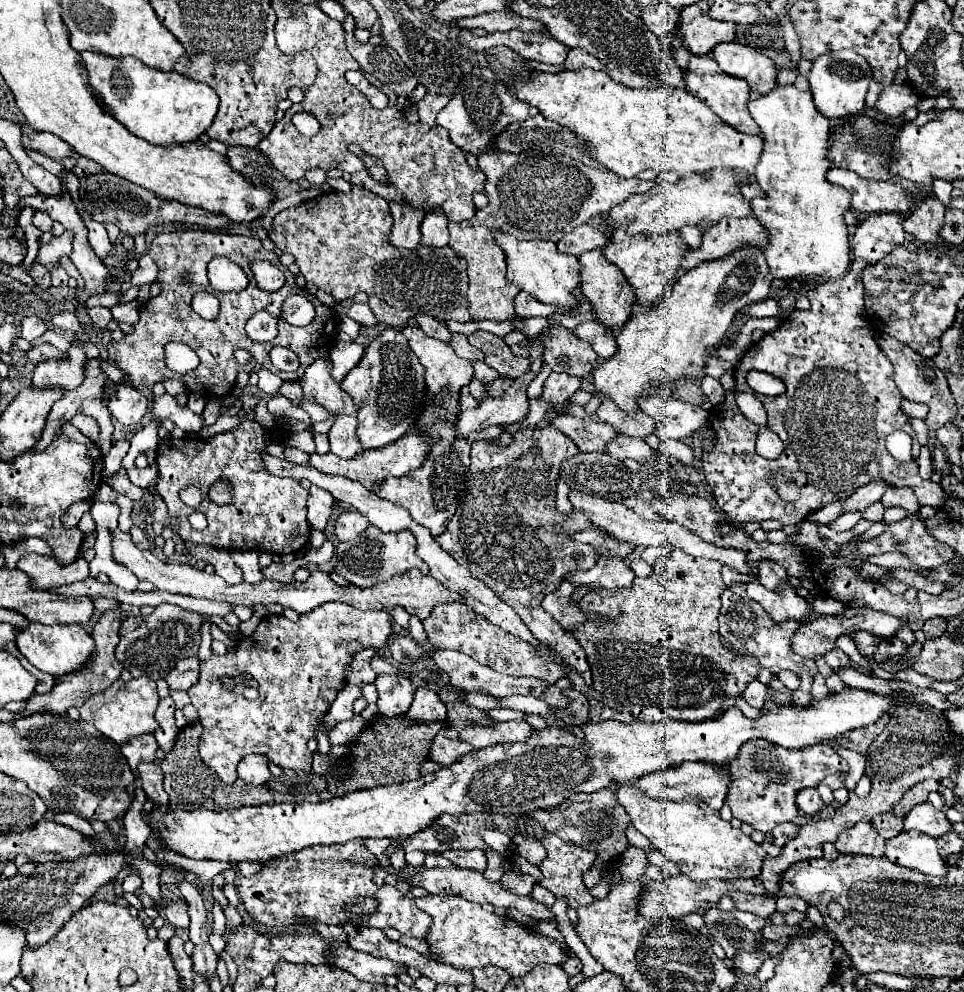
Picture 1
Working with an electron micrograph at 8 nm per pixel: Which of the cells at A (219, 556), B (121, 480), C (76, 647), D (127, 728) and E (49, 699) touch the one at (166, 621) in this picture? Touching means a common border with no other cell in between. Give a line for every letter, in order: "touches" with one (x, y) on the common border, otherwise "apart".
A: apart
B: apart
C: apart
D: touches (146, 676)
E: touches (116, 645)

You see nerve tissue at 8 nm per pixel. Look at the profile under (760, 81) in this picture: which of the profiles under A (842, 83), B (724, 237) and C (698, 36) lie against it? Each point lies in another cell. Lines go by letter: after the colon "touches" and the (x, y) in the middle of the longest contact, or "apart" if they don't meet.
A: apart
B: apart
C: touches (720, 43)

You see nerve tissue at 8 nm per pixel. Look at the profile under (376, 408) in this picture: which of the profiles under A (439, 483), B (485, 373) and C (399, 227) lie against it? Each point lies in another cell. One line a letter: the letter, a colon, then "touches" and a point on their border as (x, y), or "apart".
A: touches (423, 374)
B: apart
C: apart

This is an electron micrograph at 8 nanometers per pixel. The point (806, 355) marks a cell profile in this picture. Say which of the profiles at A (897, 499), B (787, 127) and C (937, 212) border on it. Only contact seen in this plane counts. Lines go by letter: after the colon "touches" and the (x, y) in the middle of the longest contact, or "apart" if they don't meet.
A: touches (908, 488)
B: touches (849, 261)
C: touches (902, 223)

